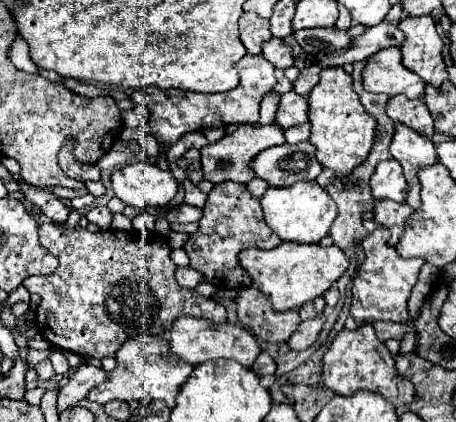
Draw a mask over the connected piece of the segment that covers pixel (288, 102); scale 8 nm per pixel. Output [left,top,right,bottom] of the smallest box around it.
[275,91,307,129]

